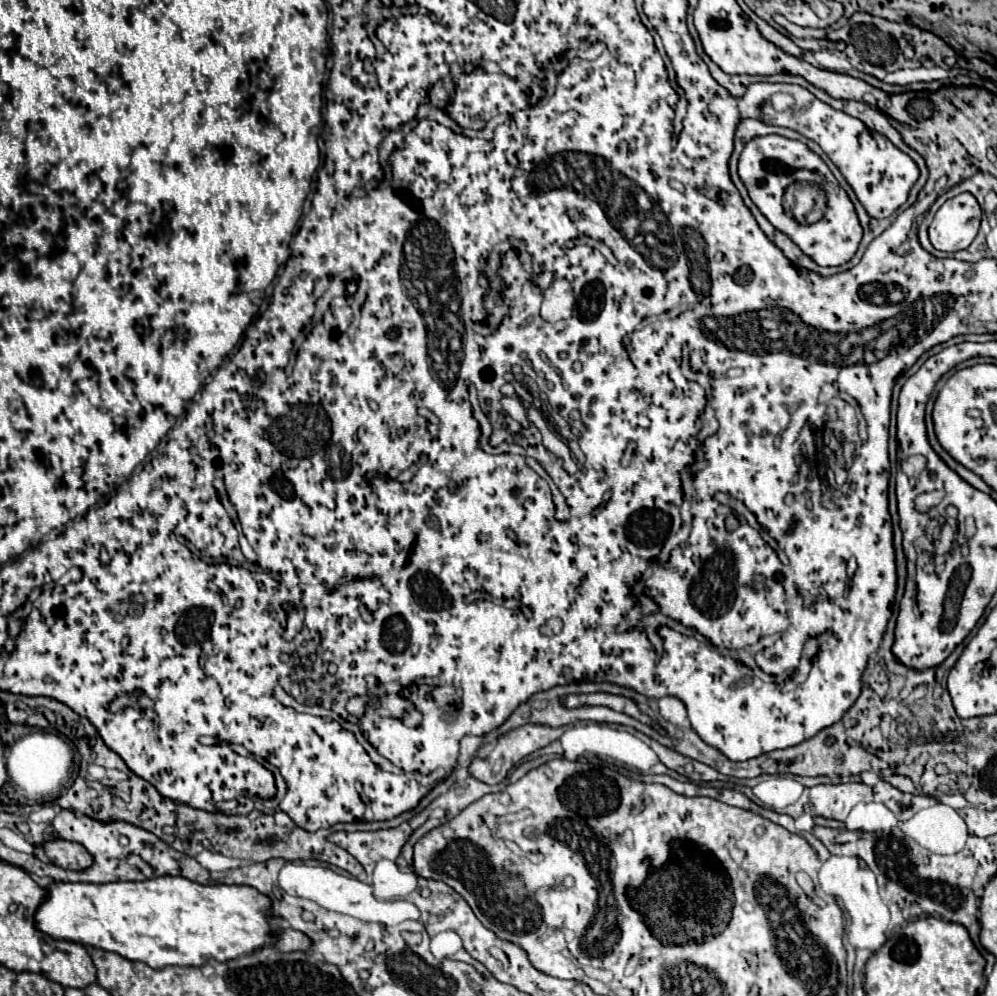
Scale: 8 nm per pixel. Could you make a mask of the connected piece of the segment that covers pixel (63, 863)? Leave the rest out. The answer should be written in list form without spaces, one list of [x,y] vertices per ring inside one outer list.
[[[49,840],[43,844],[47,858],[67,870],[83,870],[93,864],[93,856],[77,842],[67,840]]]

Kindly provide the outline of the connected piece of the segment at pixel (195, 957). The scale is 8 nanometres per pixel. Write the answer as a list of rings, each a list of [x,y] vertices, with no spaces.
[[[159,876],[143,882],[51,882],[45,886],[45,900],[35,910],[35,928],[53,940],[77,942],[83,946],[115,952],[127,960],[139,960],[155,970],[165,966],[203,966],[209,960],[225,962],[269,946],[275,940],[269,936],[269,898],[261,896],[251,886],[203,886],[181,876]]]

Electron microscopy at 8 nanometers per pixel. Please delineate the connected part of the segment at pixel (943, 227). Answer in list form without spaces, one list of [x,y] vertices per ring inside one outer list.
[[[973,194],[949,198],[929,226],[929,240],[941,252],[965,250],[979,232],[981,208]]]

